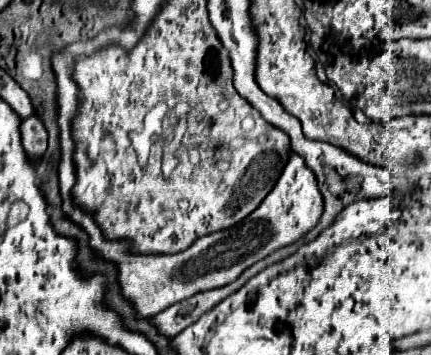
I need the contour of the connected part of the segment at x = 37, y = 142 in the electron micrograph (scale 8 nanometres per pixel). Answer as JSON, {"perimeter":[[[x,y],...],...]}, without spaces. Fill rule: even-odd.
{"perimeter":[[[29,116],[23,120],[21,137],[25,152],[29,152],[33,158],[45,153],[48,146],[48,133],[45,132],[45,126],[37,116]]]}

